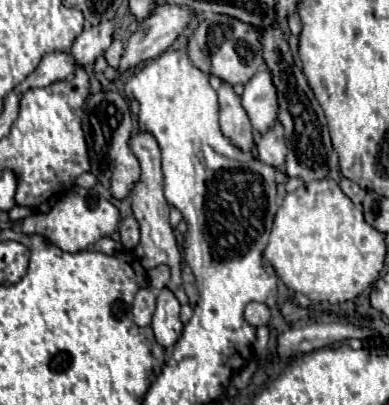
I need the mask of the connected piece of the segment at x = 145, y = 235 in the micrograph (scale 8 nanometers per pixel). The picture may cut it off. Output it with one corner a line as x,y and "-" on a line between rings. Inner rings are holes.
139,132
135,136
131,136
131,152
137,156
139,164
141,164
141,176
139,182
133,186
131,190
131,206
133,206
133,214
141,226
141,242
135,248
137,258
141,260
143,268
155,268
159,264
167,264
171,268
171,280
167,284
167,288
171,288
171,292
175,292
177,300
181,304
187,304
187,296
183,292
181,286
181,270
179,270
179,248
177,248
177,240
175,240
175,232
169,224
169,204
163,196
163,172
161,172
161,152
157,146
157,140
151,132

